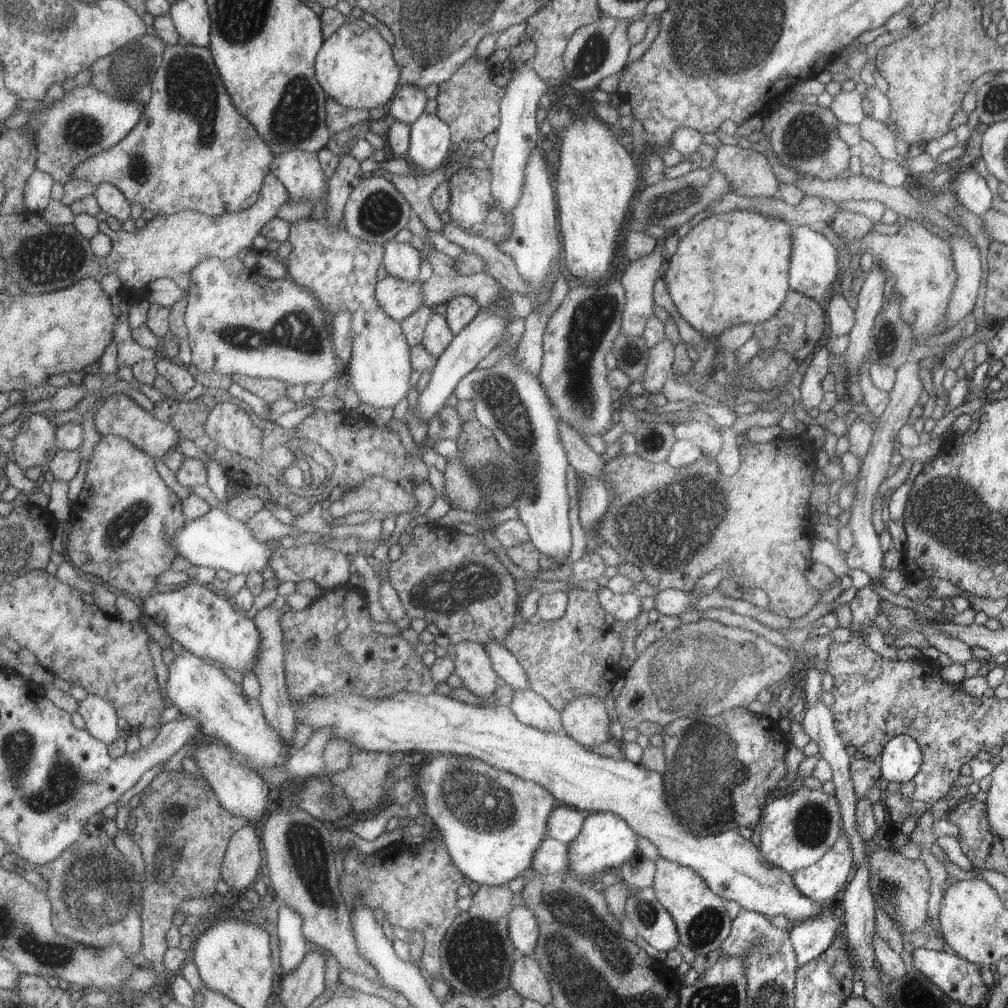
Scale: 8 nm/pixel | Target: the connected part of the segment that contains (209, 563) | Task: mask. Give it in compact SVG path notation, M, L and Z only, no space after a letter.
M219 503L217 507L212 507L212 512L207 512L199 519L187 521L184 528L176 532L175 546L180 550L180 556L198 567L206 566L216 571L228 570L233 575L248 576L251 572L262 574L271 564L277 542L258 541L245 522L231 517L220 506Z

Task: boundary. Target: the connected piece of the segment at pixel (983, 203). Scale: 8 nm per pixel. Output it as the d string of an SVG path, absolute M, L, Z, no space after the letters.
M972 167L958 174L946 187L952 194L958 196L958 202L962 206L976 216L982 216L991 209L992 192L984 177Z

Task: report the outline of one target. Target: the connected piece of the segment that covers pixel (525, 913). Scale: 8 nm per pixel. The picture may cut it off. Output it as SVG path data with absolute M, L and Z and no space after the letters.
M518 906L509 914L508 934L517 954L533 956L539 942L539 919L528 908Z

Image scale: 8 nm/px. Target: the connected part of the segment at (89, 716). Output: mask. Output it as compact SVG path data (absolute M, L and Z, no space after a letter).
M89 694L79 702L77 711L84 719L87 731L96 737L96 740L104 741L108 746L119 738L118 710L103 697Z

